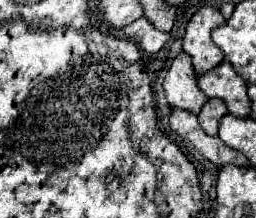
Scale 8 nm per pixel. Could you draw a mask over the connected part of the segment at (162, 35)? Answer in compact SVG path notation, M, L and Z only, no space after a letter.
M139 18L131 22L127 28L121 30L121 36L135 40L137 46L147 54L157 54L171 38L169 32L157 30L147 18Z

